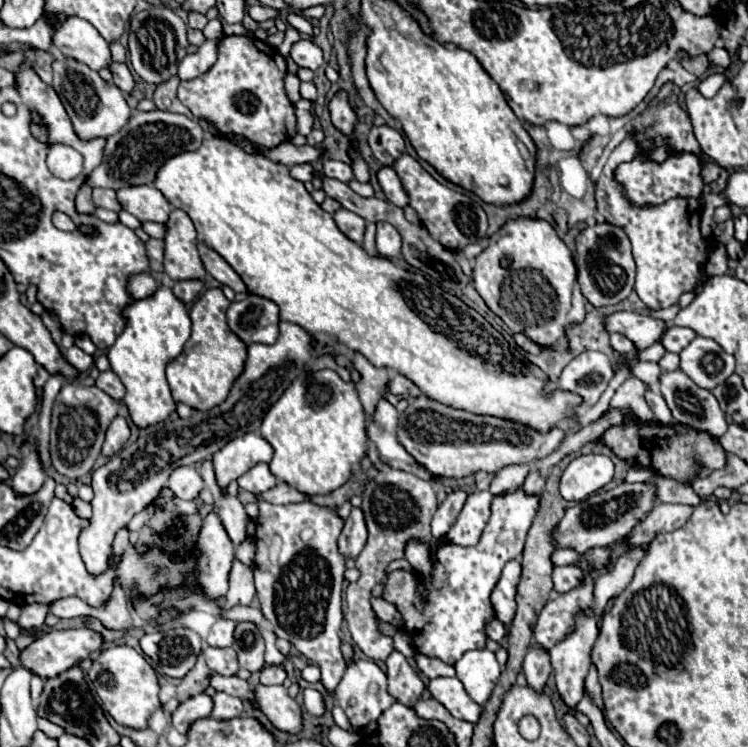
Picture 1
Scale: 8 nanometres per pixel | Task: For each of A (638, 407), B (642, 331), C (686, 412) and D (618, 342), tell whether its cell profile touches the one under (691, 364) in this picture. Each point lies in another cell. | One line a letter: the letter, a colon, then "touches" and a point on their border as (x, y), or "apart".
A: apart
B: apart
C: touches (694, 381)
D: apart

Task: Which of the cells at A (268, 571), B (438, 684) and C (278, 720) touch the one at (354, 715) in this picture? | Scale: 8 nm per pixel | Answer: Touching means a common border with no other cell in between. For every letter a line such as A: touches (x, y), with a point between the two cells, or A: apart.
A: touches (340, 681)
B: apart
C: apart

